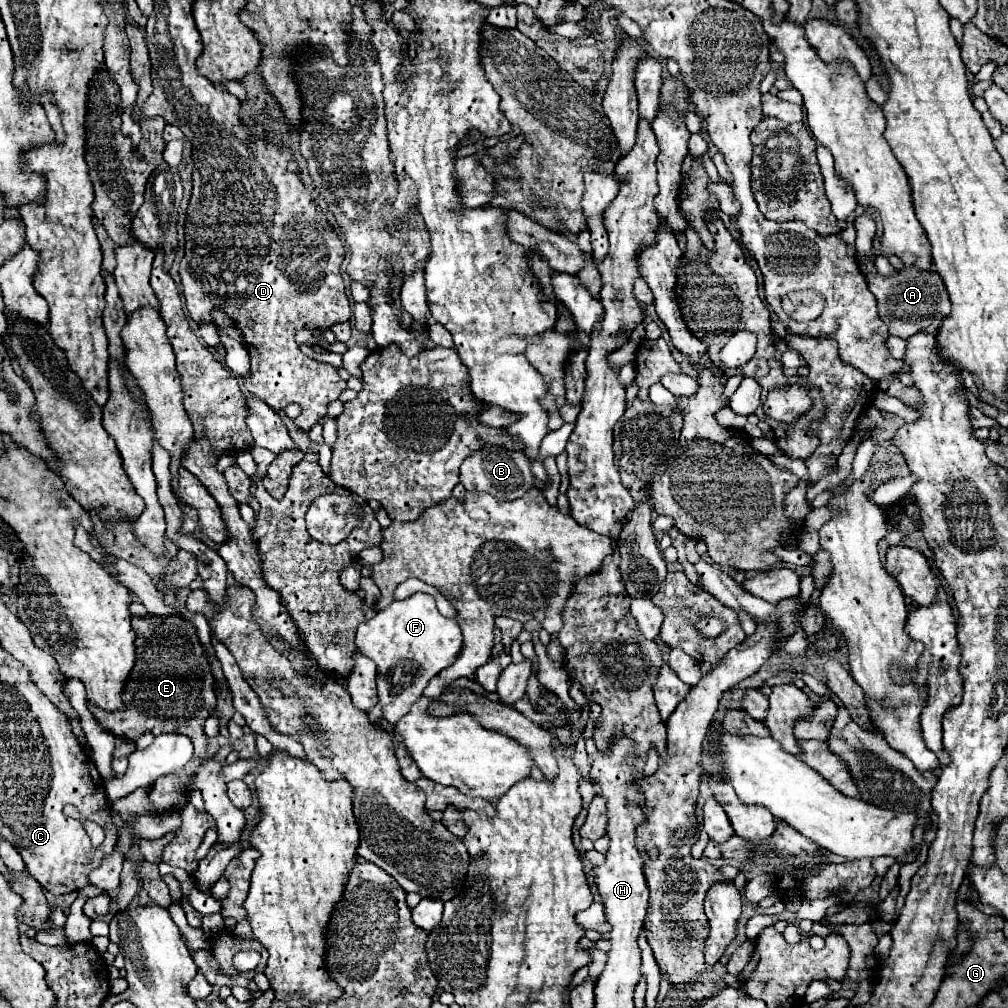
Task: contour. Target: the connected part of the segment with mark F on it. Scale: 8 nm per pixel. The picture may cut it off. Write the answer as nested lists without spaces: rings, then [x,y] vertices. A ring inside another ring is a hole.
[[[415,592],[405,600],[393,600],[389,608],[383,608],[373,618],[361,622],[355,634],[355,646],[361,654],[375,660],[383,676],[389,674],[401,660],[415,662],[417,670],[425,672],[427,686],[433,676],[437,676],[443,668],[455,662],[463,646],[463,636],[459,624],[453,618],[445,618],[439,614],[435,598],[431,594]],[[383,662],[389,662],[389,666],[385,668]]]

